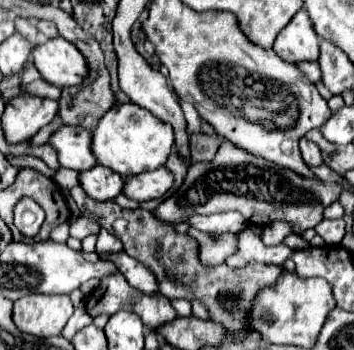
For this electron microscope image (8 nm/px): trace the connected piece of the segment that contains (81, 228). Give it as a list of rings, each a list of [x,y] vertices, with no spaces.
[[[78,217],[70,223],[70,237],[76,237],[76,239],[84,239],[88,235],[96,235],[100,231],[100,225],[88,217]]]

